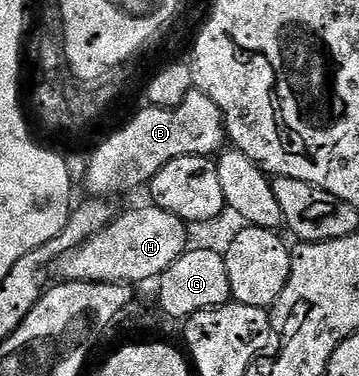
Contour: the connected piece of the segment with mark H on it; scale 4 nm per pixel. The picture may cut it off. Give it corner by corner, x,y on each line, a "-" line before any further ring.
145,204
145,209
132,209
117,216
98,235
79,245
73,253
59,262
64,281
110,281
113,283
137,283
159,278
174,259
189,248
189,226
178,215
162,211
157,205

